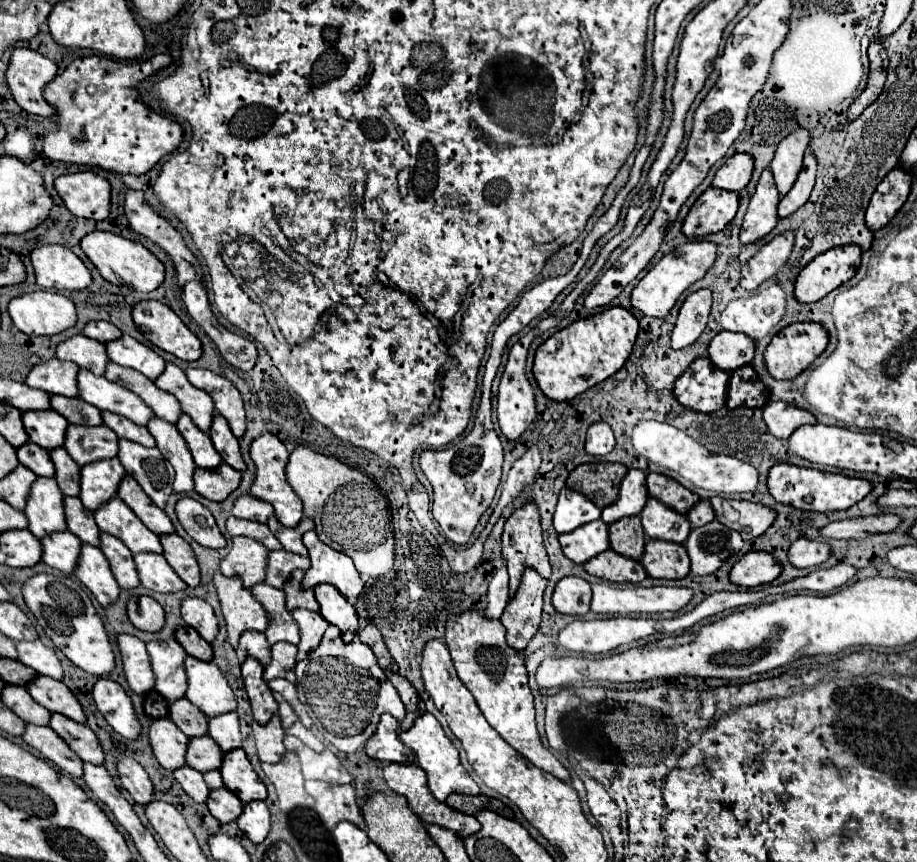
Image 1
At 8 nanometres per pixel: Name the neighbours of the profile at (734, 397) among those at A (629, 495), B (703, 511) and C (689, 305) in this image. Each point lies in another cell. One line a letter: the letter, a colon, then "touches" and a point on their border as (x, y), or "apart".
A: apart
B: apart
C: apart

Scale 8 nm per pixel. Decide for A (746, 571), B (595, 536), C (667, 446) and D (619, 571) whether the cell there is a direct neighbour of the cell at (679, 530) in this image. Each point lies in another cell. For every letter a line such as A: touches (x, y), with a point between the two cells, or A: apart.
A: apart
B: apart
C: apart
D: apart

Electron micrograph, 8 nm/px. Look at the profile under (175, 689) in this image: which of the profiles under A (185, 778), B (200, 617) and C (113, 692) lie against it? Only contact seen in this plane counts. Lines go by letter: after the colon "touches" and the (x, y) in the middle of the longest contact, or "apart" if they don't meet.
A: apart
B: apart
C: apart

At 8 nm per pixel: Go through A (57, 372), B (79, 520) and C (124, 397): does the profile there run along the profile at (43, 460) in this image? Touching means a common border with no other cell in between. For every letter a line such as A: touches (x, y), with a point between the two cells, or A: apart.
A: apart
B: apart
C: apart

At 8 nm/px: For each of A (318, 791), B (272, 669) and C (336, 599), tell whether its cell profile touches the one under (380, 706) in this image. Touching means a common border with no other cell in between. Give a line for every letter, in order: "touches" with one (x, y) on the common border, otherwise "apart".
A: apart
B: touches (294, 672)
C: touches (341, 635)

